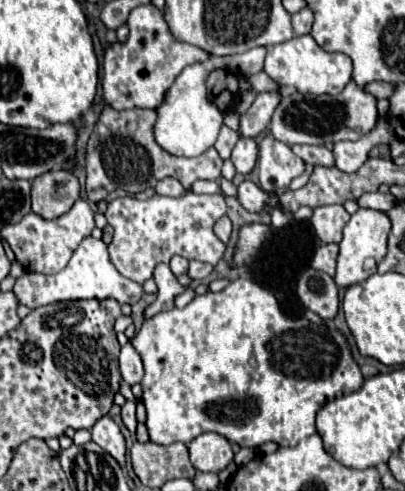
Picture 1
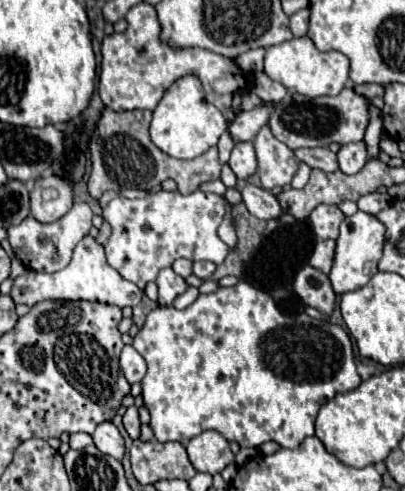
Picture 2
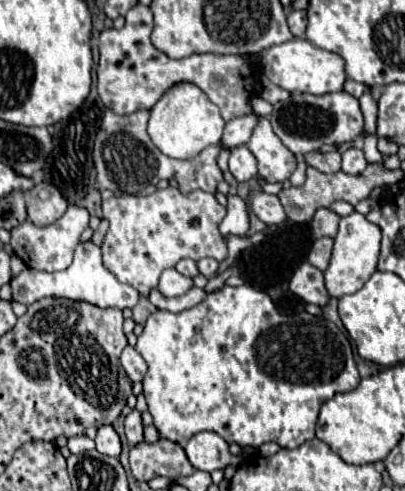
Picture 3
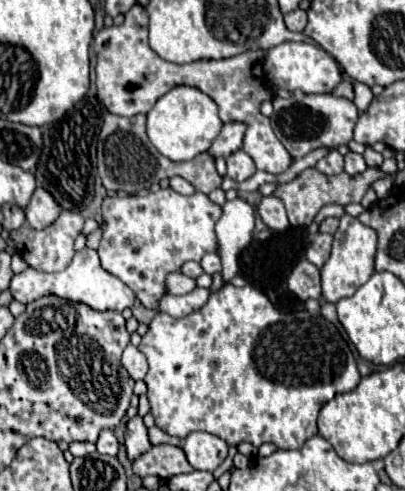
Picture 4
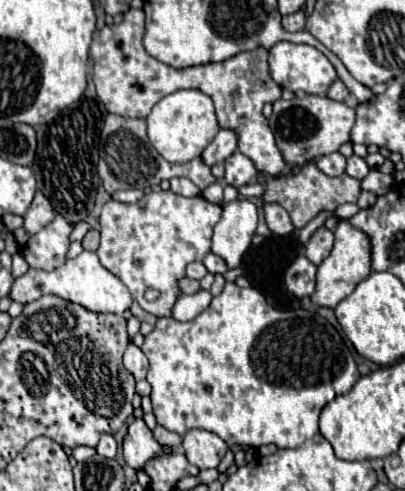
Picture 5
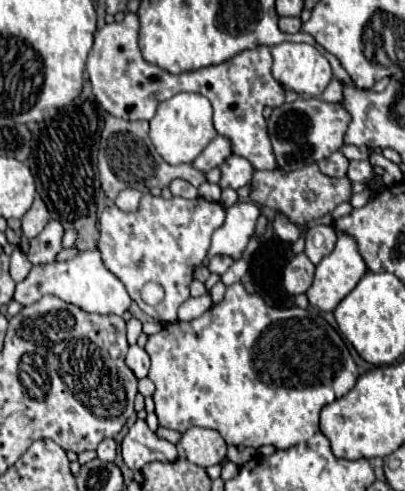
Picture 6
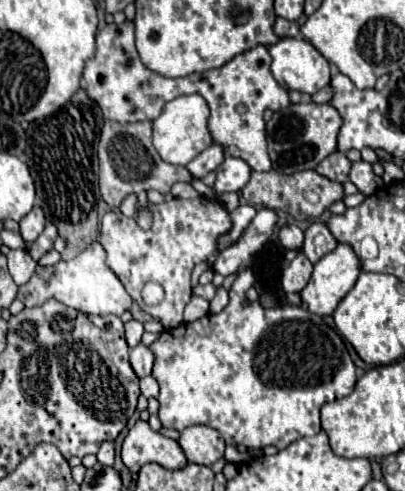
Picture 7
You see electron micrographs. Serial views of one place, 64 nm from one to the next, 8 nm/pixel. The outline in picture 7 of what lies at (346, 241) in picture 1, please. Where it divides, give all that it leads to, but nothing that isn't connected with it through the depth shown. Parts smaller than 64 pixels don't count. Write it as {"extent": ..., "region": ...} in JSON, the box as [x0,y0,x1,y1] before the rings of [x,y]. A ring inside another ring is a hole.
{"extent":[300,244,360,316],"region":[[[338,244],[334,252],[314,264],[310,282],[300,290],[302,306],[306,306],[312,314],[330,316],[336,304],[356,282],[358,272],[360,268],[354,250],[346,244]]]}

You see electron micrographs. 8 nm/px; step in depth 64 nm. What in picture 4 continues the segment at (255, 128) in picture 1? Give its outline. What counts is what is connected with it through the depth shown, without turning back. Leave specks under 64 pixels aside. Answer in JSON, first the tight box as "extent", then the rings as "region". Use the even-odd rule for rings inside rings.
{"extent":[208,122,246,158],"region":[[[228,122],[224,124],[218,138],[208,148],[208,154],[212,158],[228,158],[232,152],[236,152],[242,146],[246,126],[242,122]]]}

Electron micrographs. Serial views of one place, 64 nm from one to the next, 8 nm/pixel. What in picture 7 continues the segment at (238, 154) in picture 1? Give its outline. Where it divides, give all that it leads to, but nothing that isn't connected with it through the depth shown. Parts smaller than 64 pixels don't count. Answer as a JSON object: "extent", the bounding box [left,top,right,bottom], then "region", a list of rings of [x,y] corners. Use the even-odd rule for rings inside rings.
{"extent":[212,156,252,196],"region":[[[228,156],[216,170],[216,182],[212,186],[216,196],[222,196],[226,192],[240,192],[250,180],[250,172],[252,170],[244,160]]]}

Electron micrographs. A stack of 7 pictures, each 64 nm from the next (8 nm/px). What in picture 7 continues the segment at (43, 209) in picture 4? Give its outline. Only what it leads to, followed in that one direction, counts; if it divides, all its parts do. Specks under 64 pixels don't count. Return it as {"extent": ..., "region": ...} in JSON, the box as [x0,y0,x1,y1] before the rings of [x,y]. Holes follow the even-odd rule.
{"extent":[20,208,44,242],"region":[[[34,208],[28,216],[24,216],[24,220],[20,220],[20,234],[24,238],[24,242],[32,242],[40,236],[40,232],[44,230],[44,212],[42,208]]]}

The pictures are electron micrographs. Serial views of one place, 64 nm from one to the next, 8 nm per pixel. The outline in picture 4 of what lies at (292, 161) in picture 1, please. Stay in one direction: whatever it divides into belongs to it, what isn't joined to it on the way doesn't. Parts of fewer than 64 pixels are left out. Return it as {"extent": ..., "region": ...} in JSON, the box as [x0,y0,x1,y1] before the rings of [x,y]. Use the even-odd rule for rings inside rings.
{"extent":[94,4,292,174],"region":[[[136,4],[126,12],[126,20],[122,26],[102,28],[94,36],[94,52],[98,56],[96,62],[96,88],[102,104],[118,116],[136,116],[148,114],[152,106],[176,86],[194,86],[208,94],[220,112],[220,120],[226,122],[244,122],[246,134],[242,150],[254,160],[258,170],[266,170],[272,174],[284,172],[292,158],[280,140],[274,136],[270,128],[270,120],[260,114],[260,104],[274,98],[274,88],[264,76],[262,60],[264,52],[242,52],[224,60],[198,60],[192,64],[172,64],[156,56],[156,52],[148,46],[148,14]]]}

